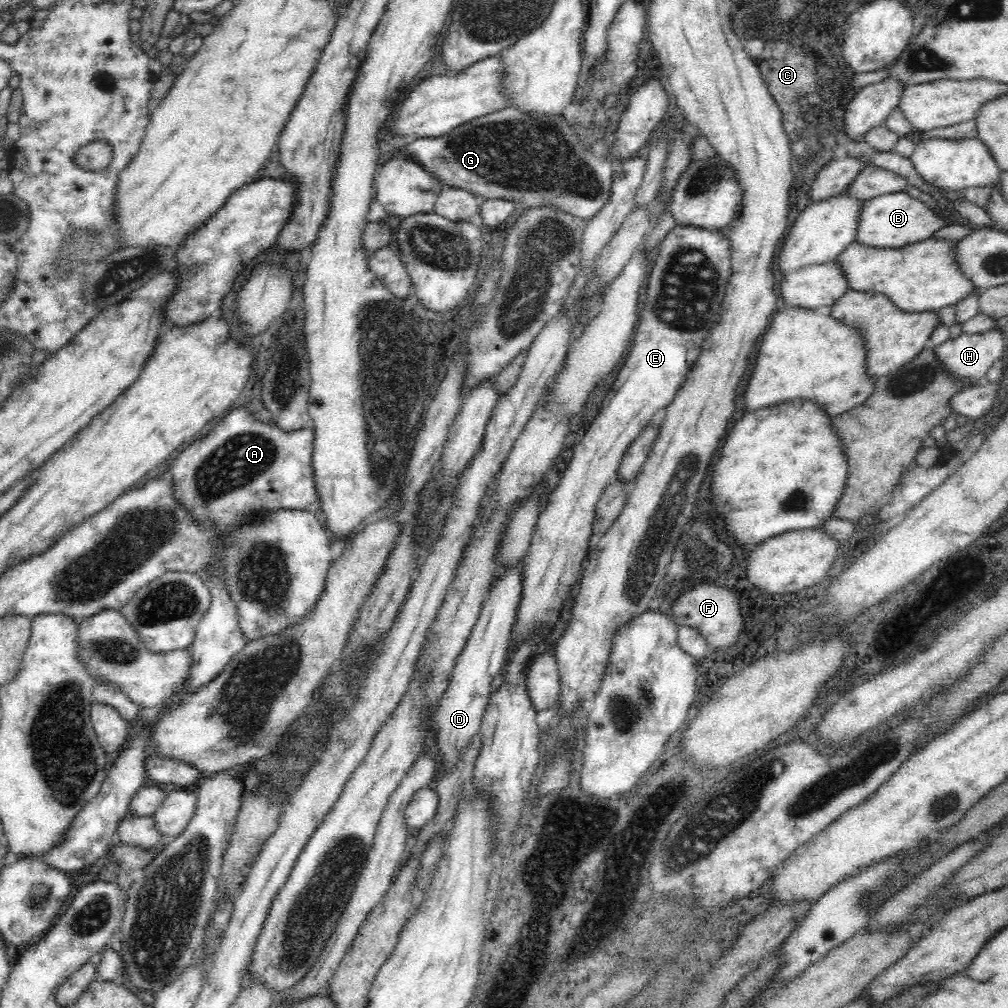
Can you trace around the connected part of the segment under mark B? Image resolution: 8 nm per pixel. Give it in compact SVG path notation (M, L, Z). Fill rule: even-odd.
M906 191L890 192L862 201L854 241L874 248L899 249L914 242L930 239L938 228L951 223L941 212Z

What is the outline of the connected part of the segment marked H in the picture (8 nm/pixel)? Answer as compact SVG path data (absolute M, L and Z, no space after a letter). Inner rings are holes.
M990 330L981 334L962 333L956 338L948 338L941 344L931 345L936 359L944 365L944 371L948 371L950 377L960 379L966 386L980 384L985 381L986 371L996 360L1005 356L1006 342L1000 331Z

